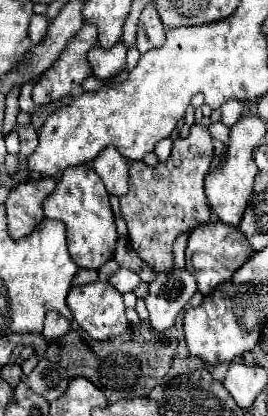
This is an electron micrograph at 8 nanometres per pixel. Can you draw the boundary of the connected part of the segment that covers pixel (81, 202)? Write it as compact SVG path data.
M78 164L64 170L56 190L44 202L44 216L62 220L68 230L68 250L80 268L98 270L116 248L114 212L108 202L108 192L90 164Z

